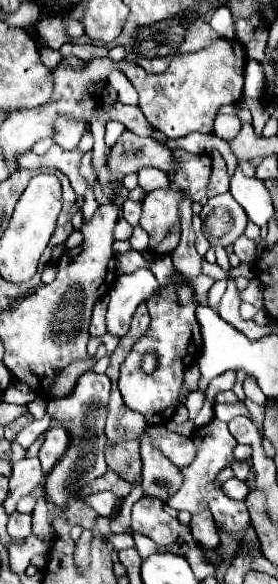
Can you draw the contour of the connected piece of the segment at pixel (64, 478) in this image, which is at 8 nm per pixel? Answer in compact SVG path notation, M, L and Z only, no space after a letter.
M84 372L76 380L76 386L68 396L64 396L60 400L52 400L46 406L48 416L54 420L60 420L70 438L70 444L68 444L66 452L62 454L62 458L44 476L46 500L52 502L54 506L68 506L88 482L100 478L108 470L106 460L104 460L104 446L106 446L104 422L106 422L108 396L110 396L108 376L96 374L96 372Z

